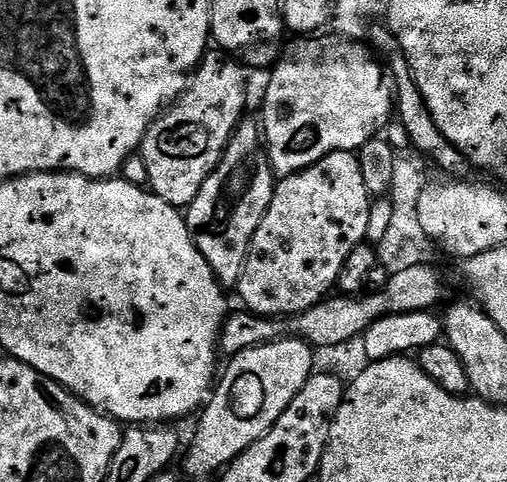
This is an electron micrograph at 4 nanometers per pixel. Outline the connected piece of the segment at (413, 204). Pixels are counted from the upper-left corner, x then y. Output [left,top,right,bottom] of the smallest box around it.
[377,146,434,274]

